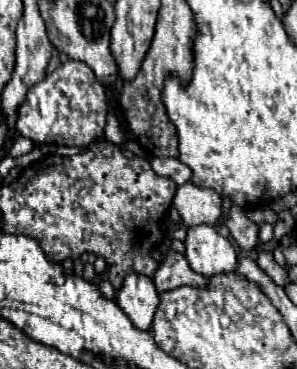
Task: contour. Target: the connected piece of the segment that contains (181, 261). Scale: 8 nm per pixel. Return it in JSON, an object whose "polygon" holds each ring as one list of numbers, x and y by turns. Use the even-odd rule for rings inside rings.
{"polygon":[[163,244,161,248,165,252,165,260,161,262,159,270,153,276,155,288,159,292,167,292,167,290,175,290,179,286,191,286,191,288,207,288,209,278,197,274,191,270,189,262,185,260,183,254,175,252,169,248,169,244]]}

